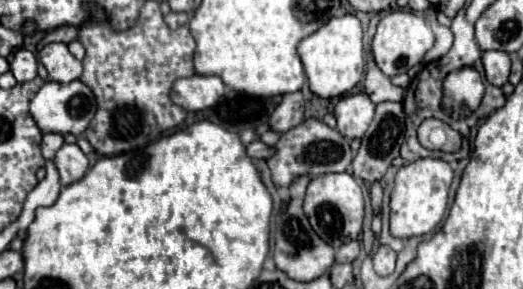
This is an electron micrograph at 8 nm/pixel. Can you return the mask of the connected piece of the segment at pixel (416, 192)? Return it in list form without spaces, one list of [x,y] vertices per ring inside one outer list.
[[[419,158],[401,166],[391,194],[391,234],[397,238],[411,238],[431,232],[445,216],[451,182],[453,170],[441,158]]]

